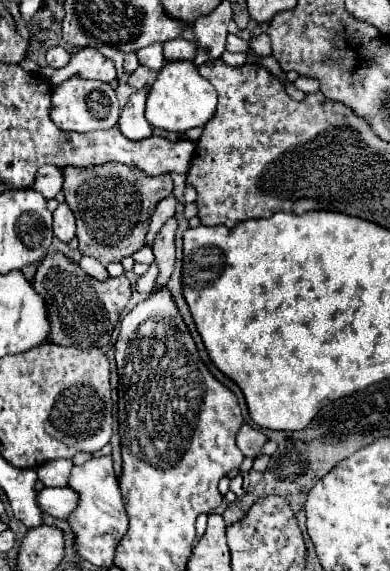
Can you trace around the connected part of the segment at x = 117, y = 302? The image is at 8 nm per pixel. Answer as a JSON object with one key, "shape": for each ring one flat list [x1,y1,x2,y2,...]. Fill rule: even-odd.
{"shape":[[54,252,42,258,36,276,32,280,32,286,46,300,48,306,50,342,76,348,106,346,116,322,122,316,122,310,126,308,132,296,132,288,126,276,108,278,106,282,92,280,82,272,78,262,72,262,62,252]]}

